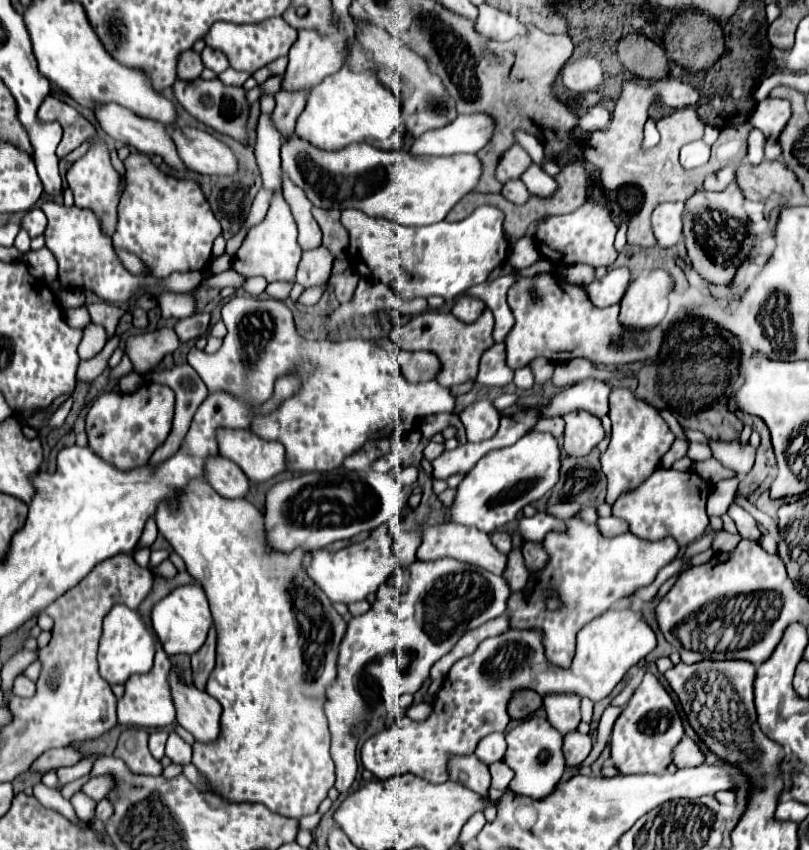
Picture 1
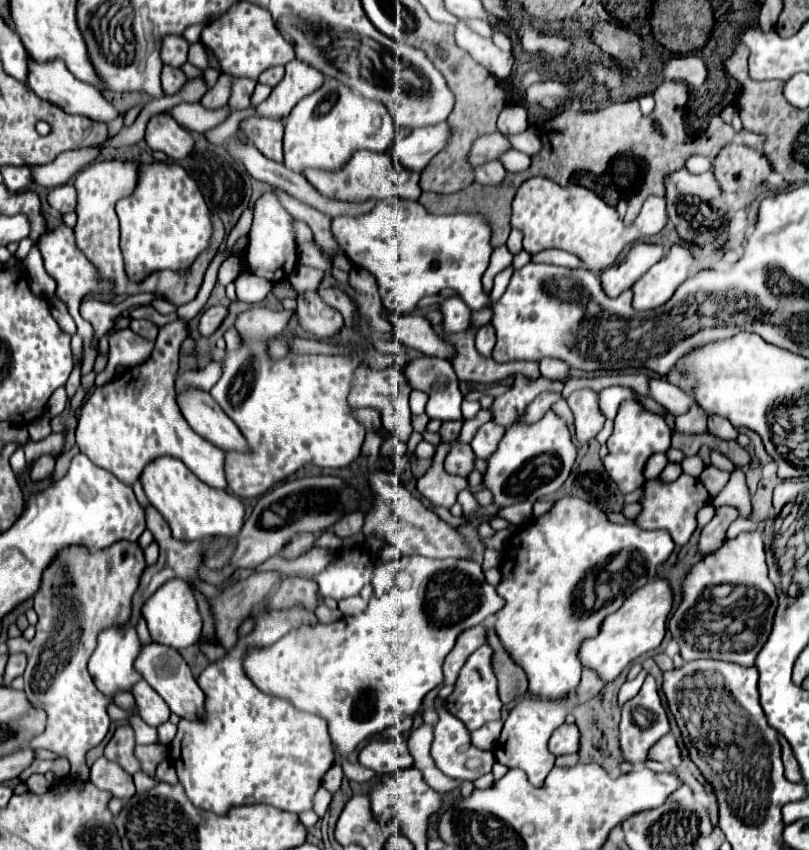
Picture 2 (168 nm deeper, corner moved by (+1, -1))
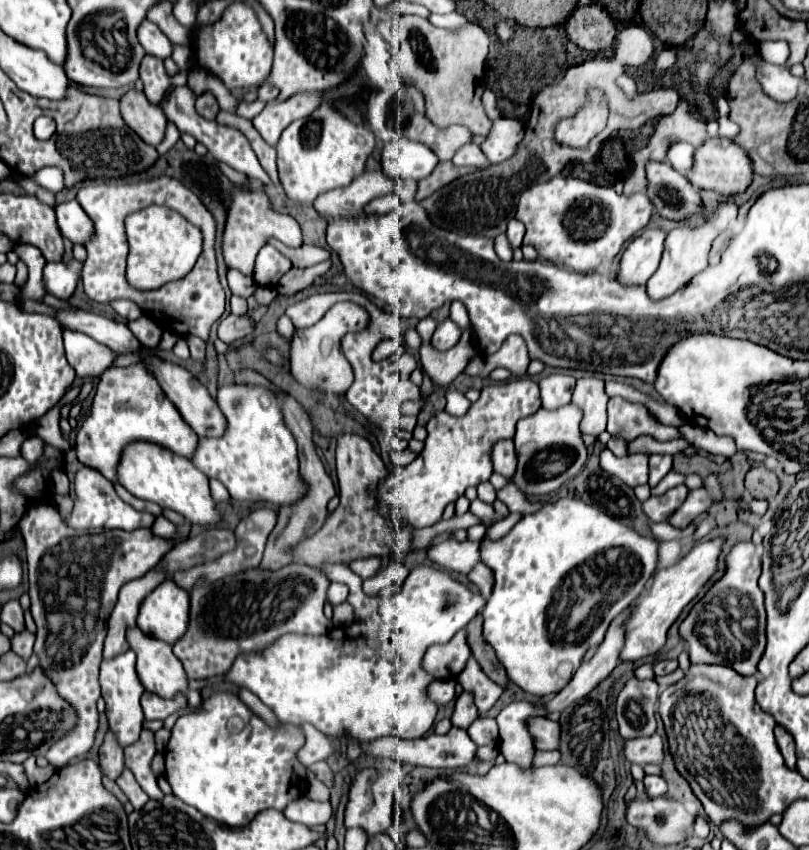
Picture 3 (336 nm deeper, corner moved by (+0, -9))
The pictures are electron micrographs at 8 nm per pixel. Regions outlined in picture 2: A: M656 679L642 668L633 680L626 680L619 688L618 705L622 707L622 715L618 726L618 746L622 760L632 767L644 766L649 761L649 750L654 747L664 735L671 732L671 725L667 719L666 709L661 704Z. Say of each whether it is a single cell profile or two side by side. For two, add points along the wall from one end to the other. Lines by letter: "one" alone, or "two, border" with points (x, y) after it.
A: two, border (648, 673), (635, 694), (621, 706)

